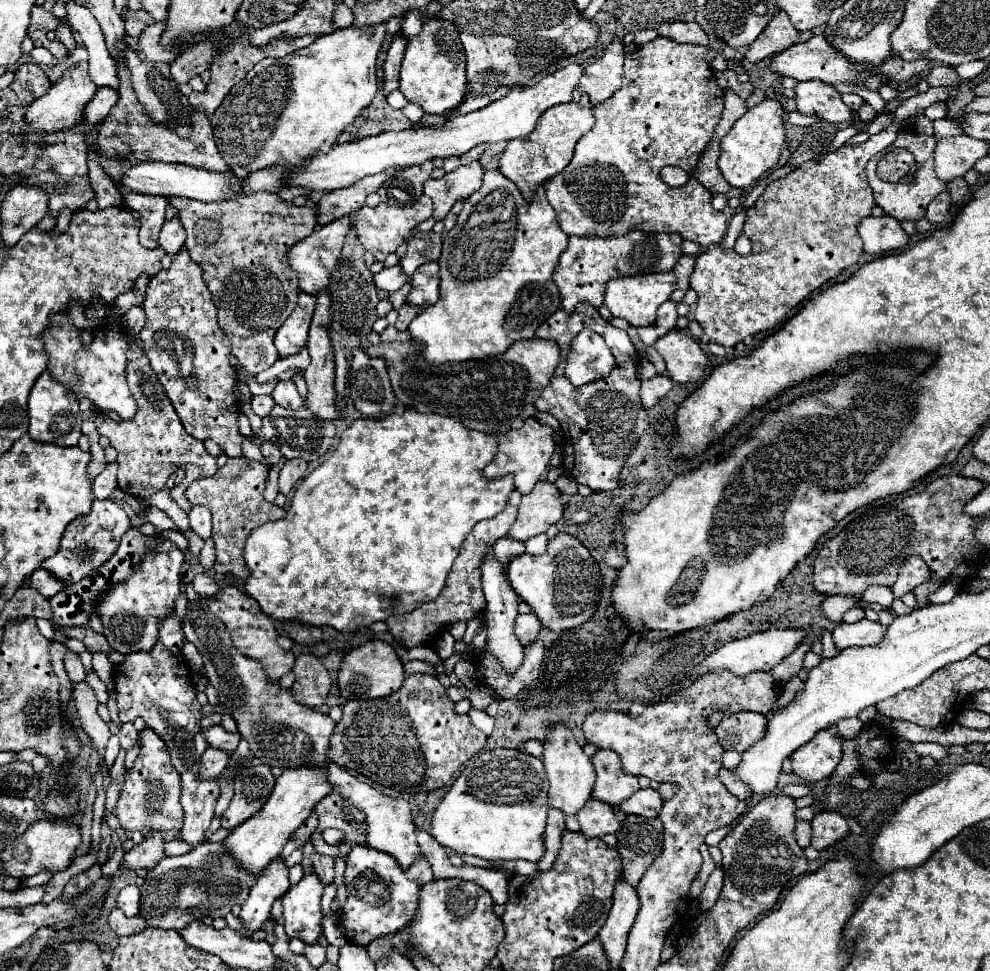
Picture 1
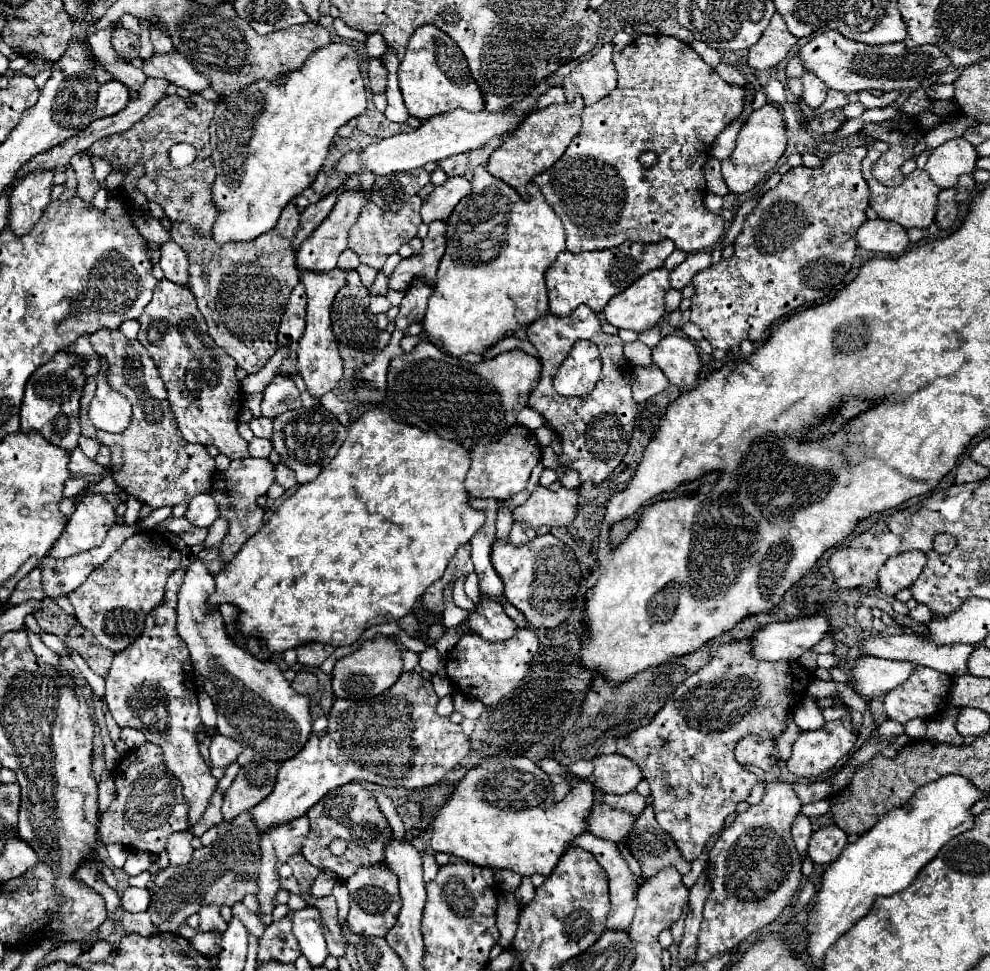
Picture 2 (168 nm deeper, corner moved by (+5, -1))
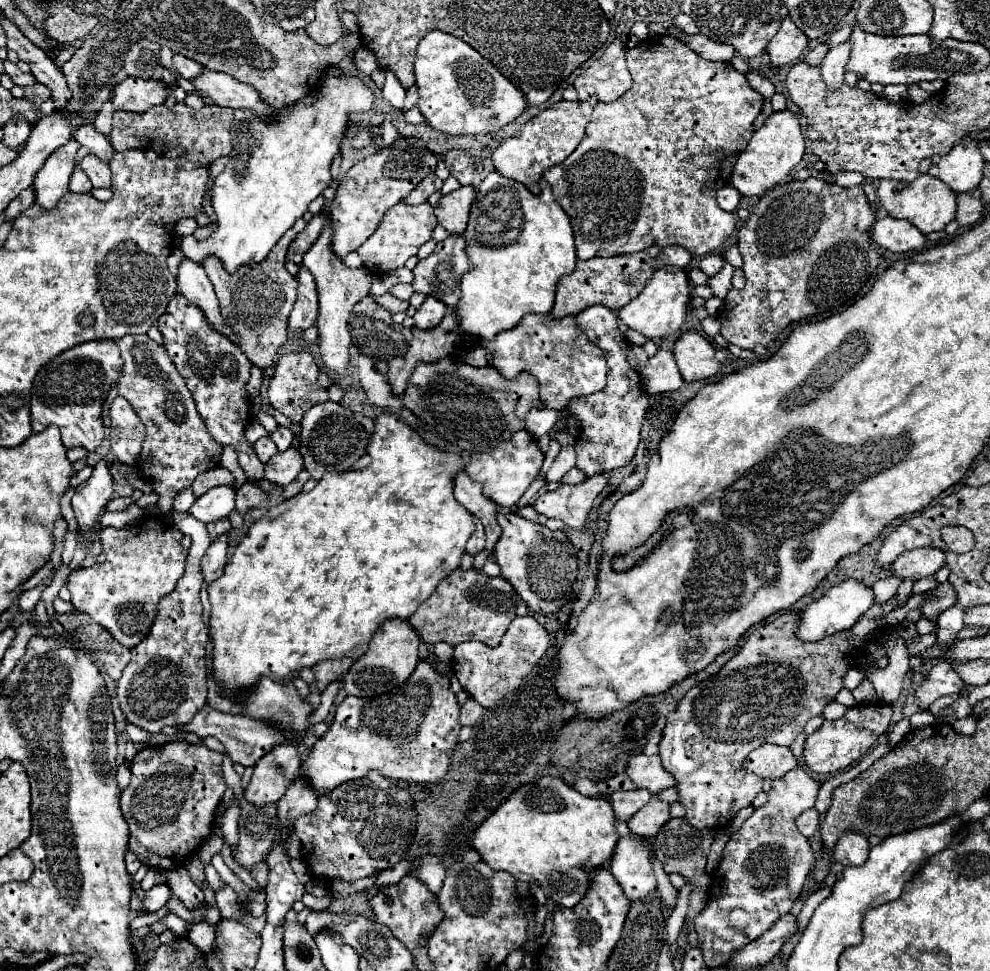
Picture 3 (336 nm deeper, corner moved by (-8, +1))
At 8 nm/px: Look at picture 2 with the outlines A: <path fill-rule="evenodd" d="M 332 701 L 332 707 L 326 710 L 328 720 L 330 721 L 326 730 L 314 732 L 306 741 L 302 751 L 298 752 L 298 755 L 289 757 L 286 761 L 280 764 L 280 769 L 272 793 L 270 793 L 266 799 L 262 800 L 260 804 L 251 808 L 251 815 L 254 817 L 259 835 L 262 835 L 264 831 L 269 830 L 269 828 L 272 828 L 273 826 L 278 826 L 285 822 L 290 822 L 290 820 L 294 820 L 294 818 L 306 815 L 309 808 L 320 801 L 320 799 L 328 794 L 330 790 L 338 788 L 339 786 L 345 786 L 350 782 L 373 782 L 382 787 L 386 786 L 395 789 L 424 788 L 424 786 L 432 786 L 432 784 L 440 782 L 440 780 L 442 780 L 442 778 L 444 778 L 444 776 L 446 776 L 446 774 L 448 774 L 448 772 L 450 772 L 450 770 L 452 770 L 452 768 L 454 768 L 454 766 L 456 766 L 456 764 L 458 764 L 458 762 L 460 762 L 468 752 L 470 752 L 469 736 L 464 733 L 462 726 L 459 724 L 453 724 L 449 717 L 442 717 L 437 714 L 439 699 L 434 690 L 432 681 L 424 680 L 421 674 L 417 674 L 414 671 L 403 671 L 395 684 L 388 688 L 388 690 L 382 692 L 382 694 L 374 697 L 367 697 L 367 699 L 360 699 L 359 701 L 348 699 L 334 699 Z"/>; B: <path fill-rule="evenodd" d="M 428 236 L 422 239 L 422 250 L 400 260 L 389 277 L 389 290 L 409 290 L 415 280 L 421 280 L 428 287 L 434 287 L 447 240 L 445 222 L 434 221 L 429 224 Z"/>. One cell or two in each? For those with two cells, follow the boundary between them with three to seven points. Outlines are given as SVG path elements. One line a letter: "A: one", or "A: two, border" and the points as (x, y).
A: one
B: one

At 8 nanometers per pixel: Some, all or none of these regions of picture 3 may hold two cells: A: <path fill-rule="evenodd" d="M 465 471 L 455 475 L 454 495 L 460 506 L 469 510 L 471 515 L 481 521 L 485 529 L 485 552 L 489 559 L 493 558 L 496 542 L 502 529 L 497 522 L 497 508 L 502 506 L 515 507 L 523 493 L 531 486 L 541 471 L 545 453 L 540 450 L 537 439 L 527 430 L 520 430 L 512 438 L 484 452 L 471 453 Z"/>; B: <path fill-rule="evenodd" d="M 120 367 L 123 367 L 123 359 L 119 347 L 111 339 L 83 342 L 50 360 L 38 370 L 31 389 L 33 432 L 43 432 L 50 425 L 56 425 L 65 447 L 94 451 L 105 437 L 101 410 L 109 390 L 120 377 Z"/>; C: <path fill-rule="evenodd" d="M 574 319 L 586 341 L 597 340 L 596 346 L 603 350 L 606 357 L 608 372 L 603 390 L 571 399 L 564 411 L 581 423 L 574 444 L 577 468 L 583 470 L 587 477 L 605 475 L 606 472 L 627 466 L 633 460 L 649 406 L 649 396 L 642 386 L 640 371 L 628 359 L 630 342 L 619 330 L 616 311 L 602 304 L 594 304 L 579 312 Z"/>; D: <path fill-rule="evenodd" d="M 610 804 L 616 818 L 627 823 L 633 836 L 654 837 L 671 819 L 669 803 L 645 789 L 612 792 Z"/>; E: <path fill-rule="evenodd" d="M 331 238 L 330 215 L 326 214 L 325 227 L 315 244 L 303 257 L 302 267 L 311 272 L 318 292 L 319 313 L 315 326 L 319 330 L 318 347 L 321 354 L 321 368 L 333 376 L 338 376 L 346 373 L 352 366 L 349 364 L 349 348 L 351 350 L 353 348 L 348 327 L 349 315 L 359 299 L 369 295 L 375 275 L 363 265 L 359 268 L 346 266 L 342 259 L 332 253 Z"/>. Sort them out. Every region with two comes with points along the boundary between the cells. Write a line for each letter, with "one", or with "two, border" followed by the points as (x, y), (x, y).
A: two, border (466, 470), (466, 473), (480, 485), (482, 492), (498, 505)
B: one
C: one
D: two, border (653, 795), (639, 809), (625, 821)
E: one

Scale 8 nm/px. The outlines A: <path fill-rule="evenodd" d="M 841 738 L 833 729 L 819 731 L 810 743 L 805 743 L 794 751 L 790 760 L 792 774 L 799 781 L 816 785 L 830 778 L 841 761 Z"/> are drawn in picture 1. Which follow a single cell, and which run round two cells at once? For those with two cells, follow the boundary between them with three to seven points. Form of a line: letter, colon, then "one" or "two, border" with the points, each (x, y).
A: one

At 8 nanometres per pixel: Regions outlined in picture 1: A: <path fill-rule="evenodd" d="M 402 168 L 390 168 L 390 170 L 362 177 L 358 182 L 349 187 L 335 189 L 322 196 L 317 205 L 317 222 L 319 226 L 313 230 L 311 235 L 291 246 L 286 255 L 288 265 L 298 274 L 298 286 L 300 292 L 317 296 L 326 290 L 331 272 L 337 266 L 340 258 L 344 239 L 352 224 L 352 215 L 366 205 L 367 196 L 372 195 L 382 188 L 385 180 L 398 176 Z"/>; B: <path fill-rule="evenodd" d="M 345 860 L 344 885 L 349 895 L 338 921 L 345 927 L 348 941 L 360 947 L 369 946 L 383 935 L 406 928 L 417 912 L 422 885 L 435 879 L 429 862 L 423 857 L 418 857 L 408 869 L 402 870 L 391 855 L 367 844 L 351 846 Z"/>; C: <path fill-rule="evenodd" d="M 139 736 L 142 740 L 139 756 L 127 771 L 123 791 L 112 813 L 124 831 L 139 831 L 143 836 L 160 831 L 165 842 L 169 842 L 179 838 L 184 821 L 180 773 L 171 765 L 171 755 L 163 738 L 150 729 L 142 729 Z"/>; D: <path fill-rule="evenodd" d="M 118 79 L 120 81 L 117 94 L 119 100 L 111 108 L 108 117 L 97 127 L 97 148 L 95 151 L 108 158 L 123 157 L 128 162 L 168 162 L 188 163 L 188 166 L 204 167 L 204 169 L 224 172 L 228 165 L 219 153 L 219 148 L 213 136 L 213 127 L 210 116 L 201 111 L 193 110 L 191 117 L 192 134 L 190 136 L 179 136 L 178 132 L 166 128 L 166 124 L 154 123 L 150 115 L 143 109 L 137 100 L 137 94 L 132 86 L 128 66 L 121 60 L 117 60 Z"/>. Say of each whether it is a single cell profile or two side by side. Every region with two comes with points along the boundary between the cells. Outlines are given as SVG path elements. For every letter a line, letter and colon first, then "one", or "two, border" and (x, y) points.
A: two, border (350, 216), (346, 215), (319, 225)
B: one
C: one
D: one

